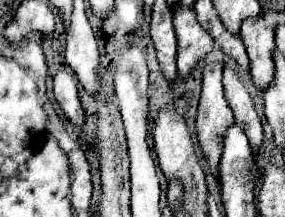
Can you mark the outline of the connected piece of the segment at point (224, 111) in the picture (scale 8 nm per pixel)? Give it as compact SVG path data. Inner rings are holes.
M211 60L203 66L203 88L197 110L199 146L213 176L217 176L219 154L223 150L223 130L227 130L227 126L231 126L233 122L233 112L223 96L221 70L221 60Z

